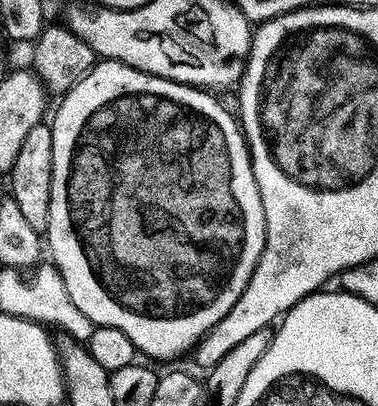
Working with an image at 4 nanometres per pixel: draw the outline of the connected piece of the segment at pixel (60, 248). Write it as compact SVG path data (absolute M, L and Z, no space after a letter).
M106 60L98 63L86 76L82 76L68 92L64 93L62 100L65 101L62 102L57 117L51 120L53 141L55 142L55 170L53 171L53 185L51 186L51 222L47 233L47 248L48 251L49 248L53 251L53 260L57 263L58 270L61 271L61 280L65 283L65 292L69 295L70 305L73 308L83 310L83 314L87 314L87 318L91 318L94 326L123 330L123 334L127 334L127 338L131 338L131 342L135 342L138 353L142 357L150 356L153 360L177 360L180 356L187 355L188 352L190 355L197 345L205 339L206 334L216 324L223 322L223 318L227 318L227 314L231 314L235 302L239 302L243 298L243 294L255 274L257 264L261 261L262 254L265 253L265 211L261 201L261 191L255 182L253 160L249 156L249 145L245 142L245 133L241 131L241 125L235 119L234 113L232 116L213 96L216 95L199 88L193 88L190 84L176 84L158 76L149 76L147 73L135 70L126 64Z

